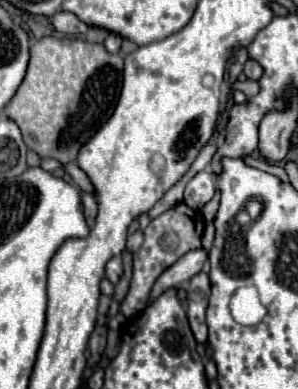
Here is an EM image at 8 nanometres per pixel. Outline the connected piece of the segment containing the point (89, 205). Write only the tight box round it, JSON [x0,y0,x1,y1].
[82,193,98,227]

